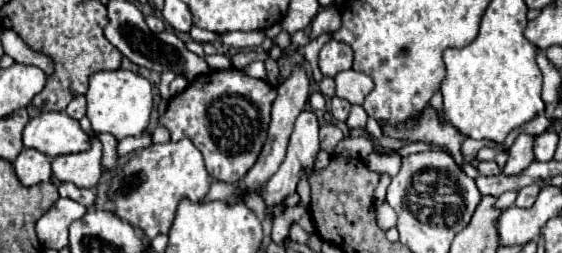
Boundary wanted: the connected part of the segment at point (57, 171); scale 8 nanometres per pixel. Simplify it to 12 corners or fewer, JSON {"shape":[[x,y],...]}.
{"shape":[[102,144],[88,152],[56,156],[60,182],[96,188],[102,176]]}

